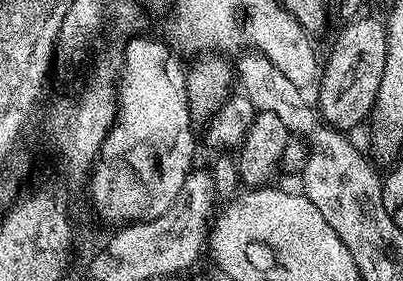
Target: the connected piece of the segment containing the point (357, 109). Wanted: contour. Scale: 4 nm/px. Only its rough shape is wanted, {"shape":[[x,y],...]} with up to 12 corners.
{"shape":[[357,17],[319,71],[331,127],[368,120],[387,65],[386,20]]}

